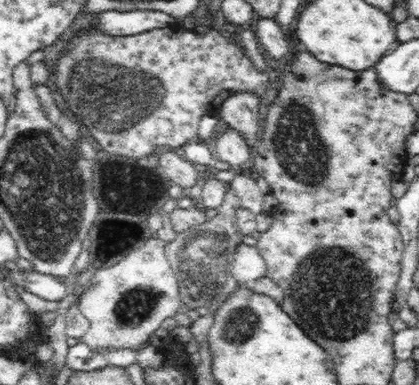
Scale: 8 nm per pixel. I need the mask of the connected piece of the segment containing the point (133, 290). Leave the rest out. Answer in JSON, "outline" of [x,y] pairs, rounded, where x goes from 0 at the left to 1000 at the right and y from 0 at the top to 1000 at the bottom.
{"outline":[[[368,613],[301,660],[289,681],[227,699],[217,738],[186,753],[181,790],[215,842],[184,888],[208,894],[227,917],[270,906],[322,912],[356,888],[389,831],[413,826],[432,805],[425,722],[394,665],[394,631]]]}

